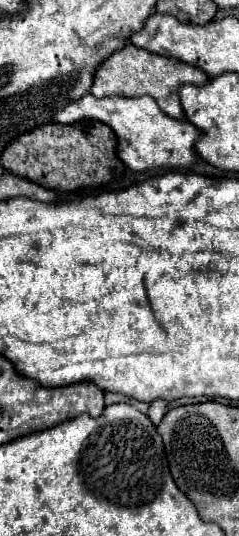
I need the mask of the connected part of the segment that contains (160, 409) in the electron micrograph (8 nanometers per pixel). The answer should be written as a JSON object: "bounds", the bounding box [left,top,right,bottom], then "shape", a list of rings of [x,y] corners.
{"bounds":[147,400,167,426],"shape":[[[155,400],[155,402],[151,402],[147,416],[149,416],[151,422],[157,426],[157,424],[161,422],[161,418],[163,418],[165,412],[167,412],[167,402],[165,402],[165,400]]]}

